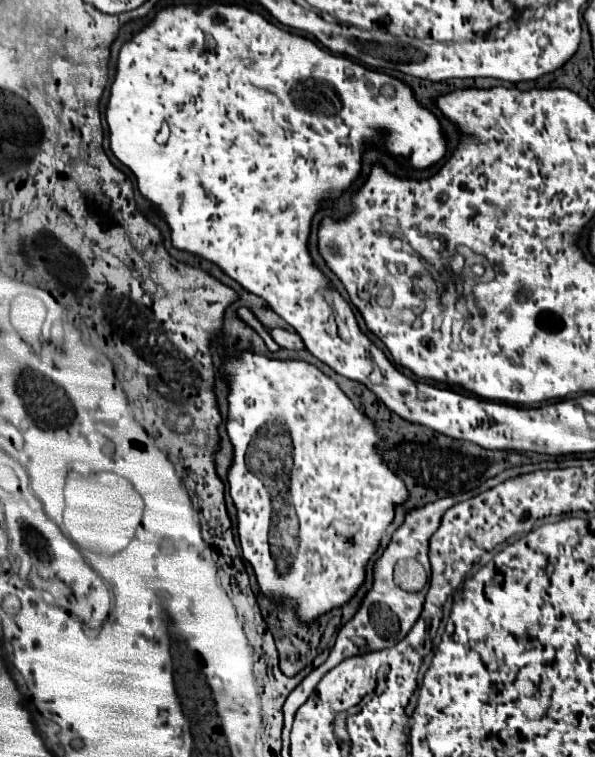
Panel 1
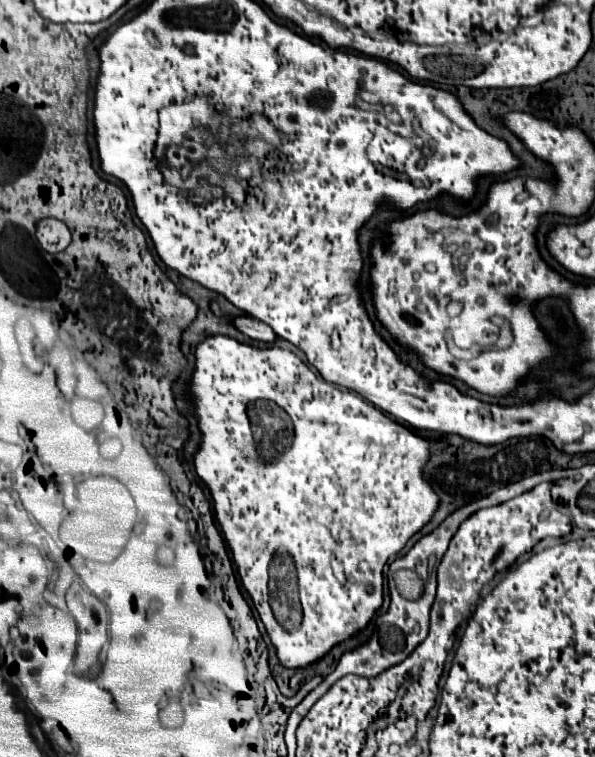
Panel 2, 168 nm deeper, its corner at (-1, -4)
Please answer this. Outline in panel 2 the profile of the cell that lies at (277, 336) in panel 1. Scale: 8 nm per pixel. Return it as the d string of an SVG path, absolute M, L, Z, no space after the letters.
M236 316L232 318L232 324L236 330L240 330L242 334L250 336L252 340L262 340L262 342L272 342L276 336L272 332L272 328L268 328L266 324L250 318L250 316Z

